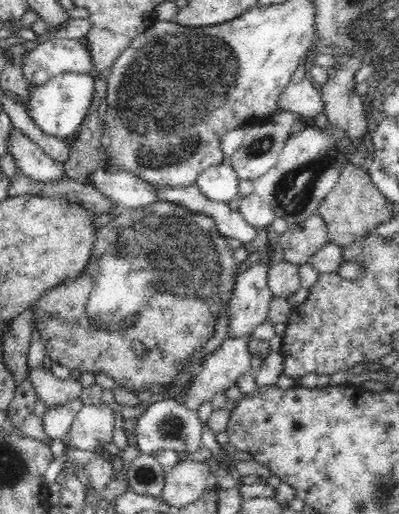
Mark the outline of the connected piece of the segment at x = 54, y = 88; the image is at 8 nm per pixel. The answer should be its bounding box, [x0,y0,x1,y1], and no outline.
[26,74,96,139]

